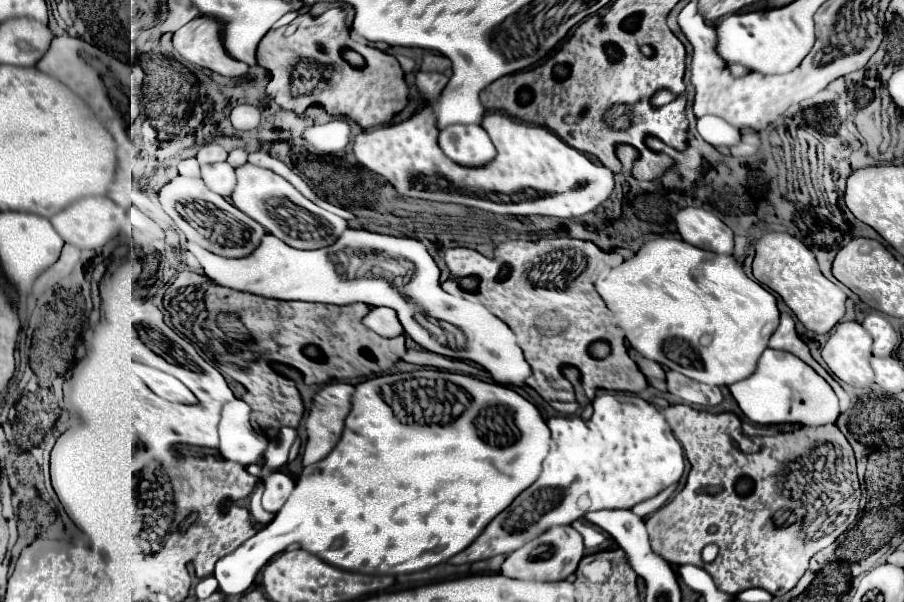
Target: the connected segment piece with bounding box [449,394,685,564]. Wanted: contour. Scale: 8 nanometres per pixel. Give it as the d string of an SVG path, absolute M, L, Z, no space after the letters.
M599 394L593 400L593 416L589 422L583 422L579 416L555 416L547 420L547 426L551 430L551 448L547 458L543 460L539 478L489 522L483 534L469 548L455 554L449 560L451 564L469 564L497 554L511 554L523 544L543 534L545 530L549 530L551 526L571 524L591 510L629 510L637 502L653 498L663 488L675 484L685 468L683 448L673 436L663 414L653 404L633 394Z

